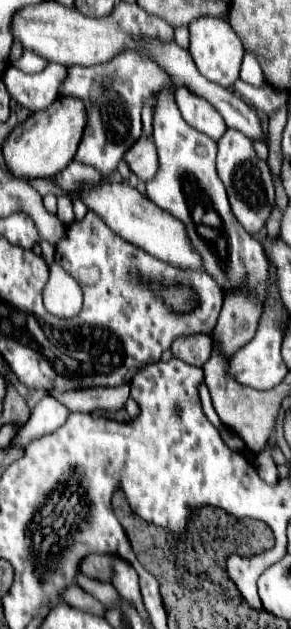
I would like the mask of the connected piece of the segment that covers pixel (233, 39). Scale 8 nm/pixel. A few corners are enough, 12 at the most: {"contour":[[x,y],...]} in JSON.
{"contour":[[225,18],[189,24],[189,52],[229,88],[245,50]]}

